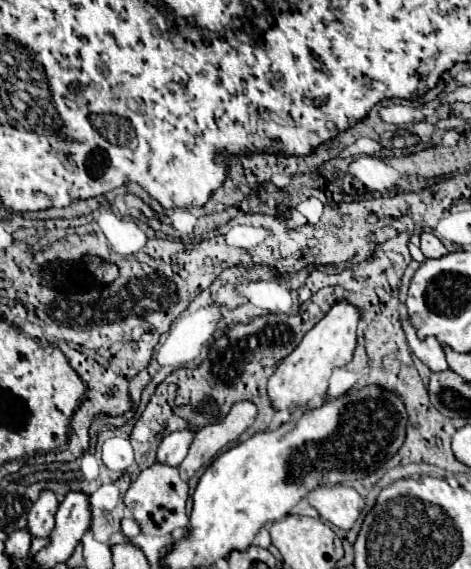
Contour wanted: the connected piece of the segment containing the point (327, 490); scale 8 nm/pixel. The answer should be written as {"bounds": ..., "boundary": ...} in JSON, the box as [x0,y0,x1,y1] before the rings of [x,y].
{"bounds":[308,484,364,530],"boundary":[[[332,484],[332,486],[318,486],[308,496],[310,506],[314,506],[322,520],[350,530],[364,510],[364,498],[350,486]]]}

